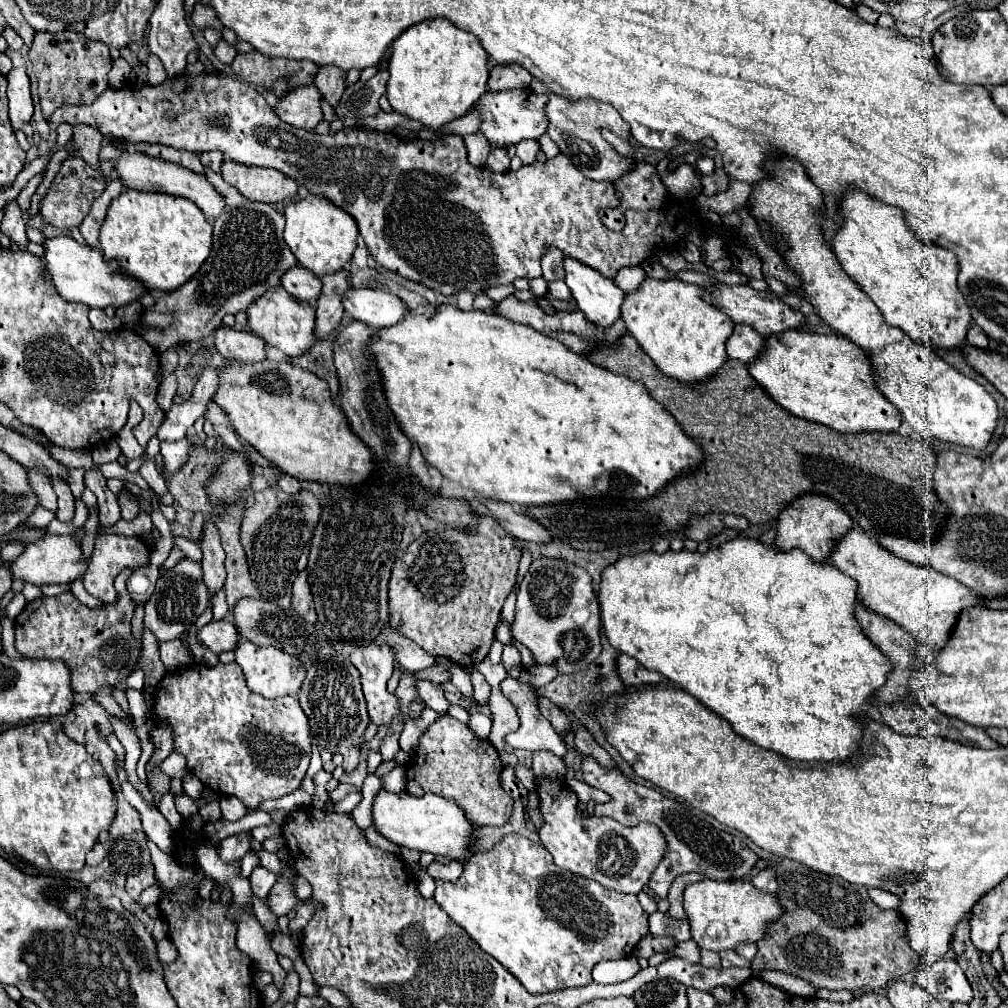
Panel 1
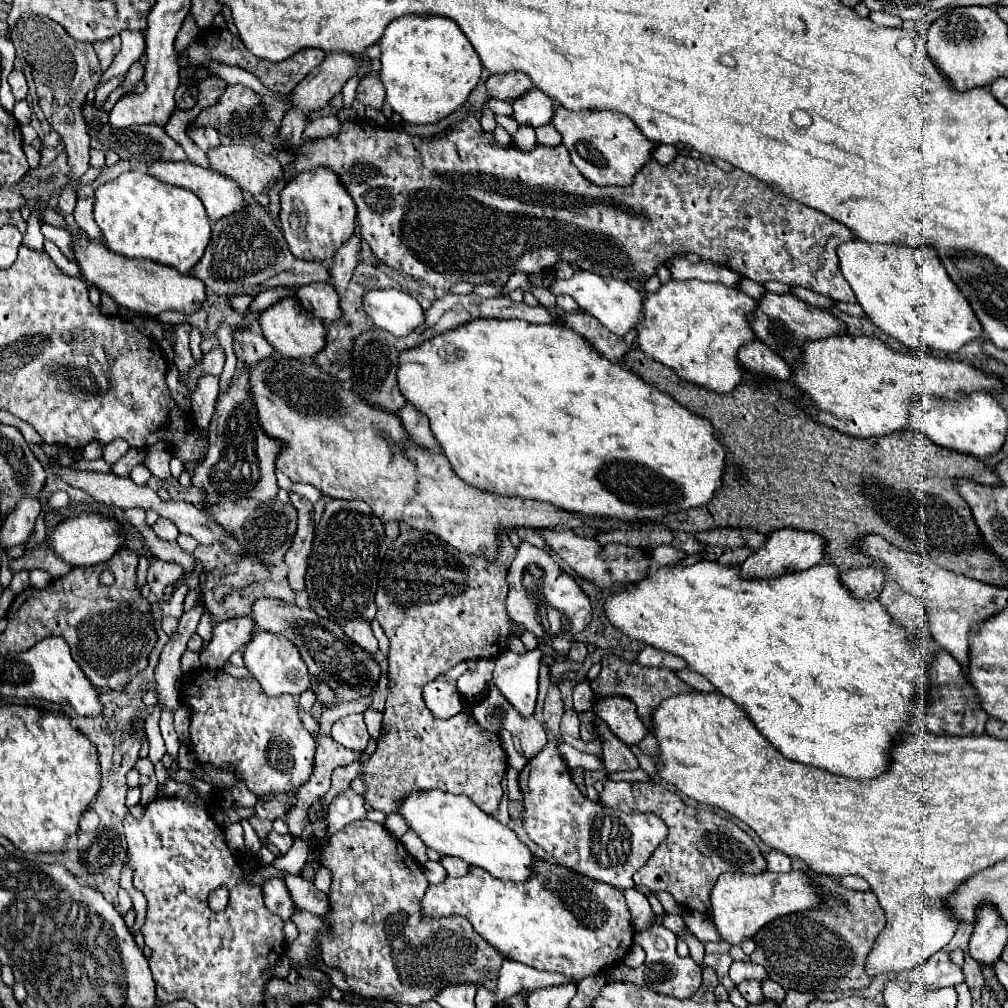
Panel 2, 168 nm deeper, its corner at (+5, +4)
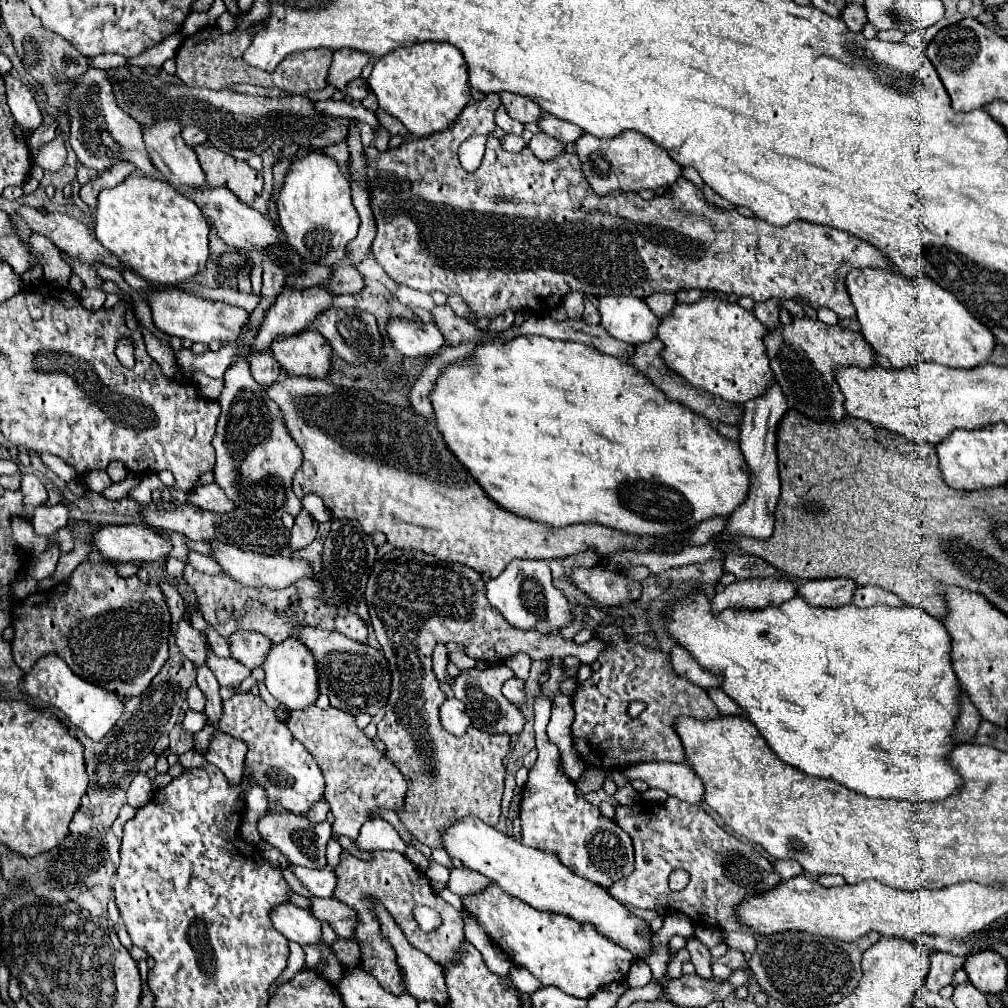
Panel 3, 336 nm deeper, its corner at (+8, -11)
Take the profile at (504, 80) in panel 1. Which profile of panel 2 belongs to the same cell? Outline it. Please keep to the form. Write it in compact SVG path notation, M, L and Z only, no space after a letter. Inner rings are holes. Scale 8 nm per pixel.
M524 73L490 75L486 79L486 91L494 99L516 99L532 89L532 81Z

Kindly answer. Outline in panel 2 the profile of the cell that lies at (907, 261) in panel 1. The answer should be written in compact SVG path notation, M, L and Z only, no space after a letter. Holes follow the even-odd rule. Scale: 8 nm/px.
M854 237L838 247L838 259L840 271L856 293L856 301L864 313L876 327L906 347L954 353L964 343L982 335L982 325L966 297L948 277L936 249L868 243Z

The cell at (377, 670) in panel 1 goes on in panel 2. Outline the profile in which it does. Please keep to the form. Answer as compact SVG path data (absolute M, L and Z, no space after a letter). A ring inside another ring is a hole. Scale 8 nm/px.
M356 619L356 621L348 621L344 625L344 633L360 647L360 649L366 649L366 653L372 653L372 657L376 657L378 653L378 641L372 633L372 627L368 621L362 621L362 619Z

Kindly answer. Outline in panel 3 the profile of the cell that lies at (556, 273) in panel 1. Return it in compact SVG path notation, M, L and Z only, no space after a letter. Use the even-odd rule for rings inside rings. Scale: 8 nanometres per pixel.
M569 292L563 300L563 306L565 306L569 318L581 318L583 316L583 296L579 292Z

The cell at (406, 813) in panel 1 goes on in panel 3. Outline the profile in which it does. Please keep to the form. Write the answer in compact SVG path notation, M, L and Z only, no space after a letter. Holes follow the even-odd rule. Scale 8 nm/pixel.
M465 816L463 820L457 820L455 826L445 830L443 848L451 858L459 858L467 868L491 878L505 892L521 898L533 908L565 914L577 922L593 924L599 934L609 936L615 944L627 948L637 960L647 958L653 950L651 938L655 932L643 918L629 912L629 908L623 906L619 900L613 900L609 888L591 884L589 880L583 880L575 872L567 870L567 866L561 864L555 854L523 846L513 836L497 832L475 816Z

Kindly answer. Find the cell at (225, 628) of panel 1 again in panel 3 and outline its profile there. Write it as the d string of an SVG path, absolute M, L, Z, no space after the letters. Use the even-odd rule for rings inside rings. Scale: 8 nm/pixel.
M245 630L231 634L229 644L231 644L231 656L251 670L263 664L267 652L273 646L273 642L267 636L259 632L245 632Z

